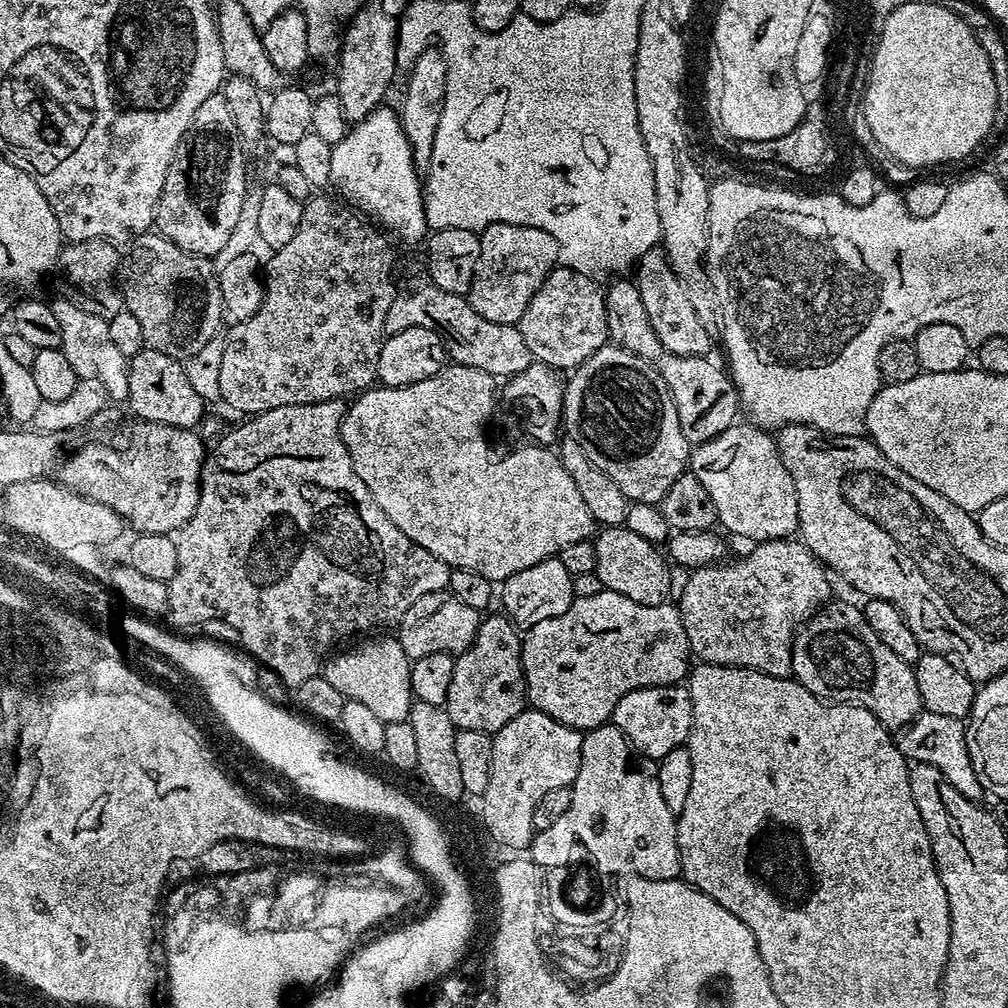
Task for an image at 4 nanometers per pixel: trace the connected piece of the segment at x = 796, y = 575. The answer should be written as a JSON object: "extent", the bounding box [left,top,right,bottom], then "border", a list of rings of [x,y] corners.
{"extent":[678,538,833,678],"border":[[[796,538],[766,540],[749,548],[752,549],[737,560],[729,559],[689,571],[678,602],[688,651],[705,664],[749,668],[762,674],[788,678],[792,676],[792,639],[800,625],[805,624],[817,608],[829,603],[833,595],[829,573],[816,555]]]}

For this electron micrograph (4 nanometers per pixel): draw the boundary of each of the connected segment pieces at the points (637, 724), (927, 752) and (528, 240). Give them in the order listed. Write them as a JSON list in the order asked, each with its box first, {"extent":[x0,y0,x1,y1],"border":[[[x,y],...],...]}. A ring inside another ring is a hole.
[{"extent":[611,684,692,762],"border":[[[667,684],[630,690],[618,698],[611,723],[622,730],[622,734],[640,755],[659,762],[666,754],[670,754],[670,750],[687,745],[692,729],[692,703],[688,689],[680,684]]]},{"extent":[896,710,986,802],"border":[[[922,710],[899,733],[896,745],[905,760],[934,766],[942,774],[942,778],[946,778],[946,782],[950,782],[950,786],[958,790],[958,794],[977,802],[983,801],[986,785],[980,781],[979,774],[974,770],[974,762],[970,762],[968,730],[964,720]]]},{"extent":[466,224,560,325],"border":[[[491,224],[479,237],[478,270],[466,299],[490,322],[519,325],[526,306],[530,306],[530,298],[534,298],[544,279],[560,264],[558,242],[546,230],[517,224]]]}]

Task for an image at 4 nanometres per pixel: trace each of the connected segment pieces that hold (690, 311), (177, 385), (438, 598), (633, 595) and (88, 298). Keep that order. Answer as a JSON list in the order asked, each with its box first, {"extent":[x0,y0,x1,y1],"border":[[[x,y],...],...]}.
[{"extent":[634,251,714,356],"border":[[[663,251],[648,252],[635,265],[635,272],[634,283],[642,294],[642,306],[646,306],[650,324],[654,326],[654,332],[658,334],[664,350],[676,356],[708,356],[714,340],[713,333],[704,329],[694,306],[690,306],[690,298],[686,298],[686,290],[682,290],[678,278],[674,278],[674,270]]]},{"extent":[126,346,206,429],"border":[[[147,346],[131,357],[128,365],[126,404],[132,407],[133,414],[141,421],[149,420],[179,428],[195,429],[206,416],[206,401],[194,390],[194,386],[190,386],[183,363]]]},{"extent":[398,590,481,661],"border":[[[447,590],[426,594],[426,598],[418,598],[418,602],[414,602],[410,610],[406,610],[398,625],[398,639],[402,650],[406,650],[409,661],[422,658],[422,654],[459,654],[474,642],[481,619],[481,613],[475,612],[463,602],[458,602],[458,598],[454,598]]]},{"extent":[594,526,672,606],"border":[[[625,526],[601,527],[595,533],[594,543],[598,554],[595,571],[607,591],[622,594],[626,598],[630,598],[630,602],[638,602],[642,606],[658,606],[668,600],[672,568],[666,559],[665,553],[655,543],[647,541],[641,534],[636,534]]]},{"extent":[54,240,125,320],"border":[[[83,240],[77,244],[65,243],[56,259],[54,277],[60,283],[59,295],[74,302],[89,314],[98,314],[104,320],[114,318],[114,314],[125,311],[124,299],[120,293],[118,277],[122,252],[110,240]]]}]

